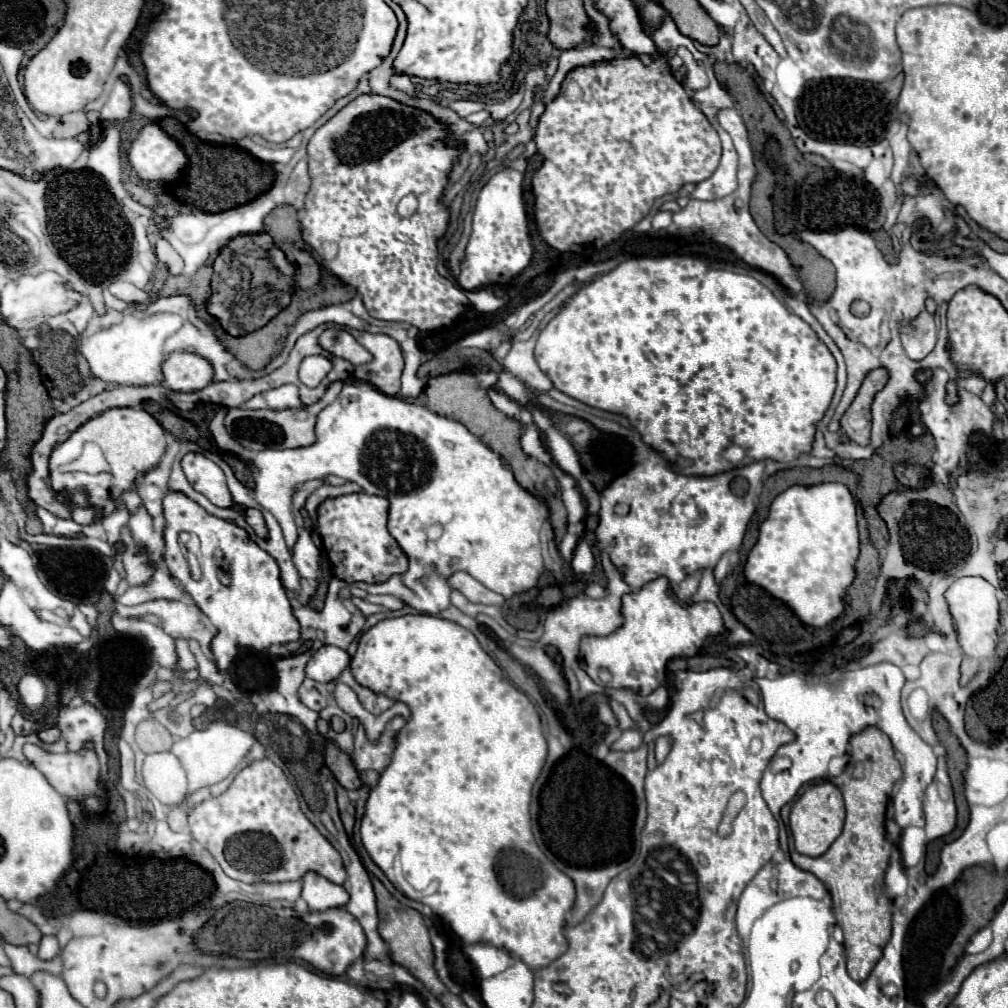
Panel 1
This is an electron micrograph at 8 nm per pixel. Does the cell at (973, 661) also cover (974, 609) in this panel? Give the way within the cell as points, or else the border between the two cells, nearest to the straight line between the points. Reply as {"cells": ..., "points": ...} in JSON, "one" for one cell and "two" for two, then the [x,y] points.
{"cells":"one","points":[[972,635]]}

